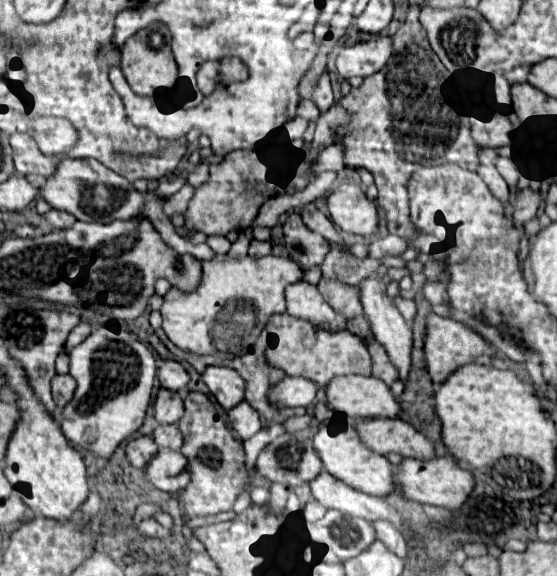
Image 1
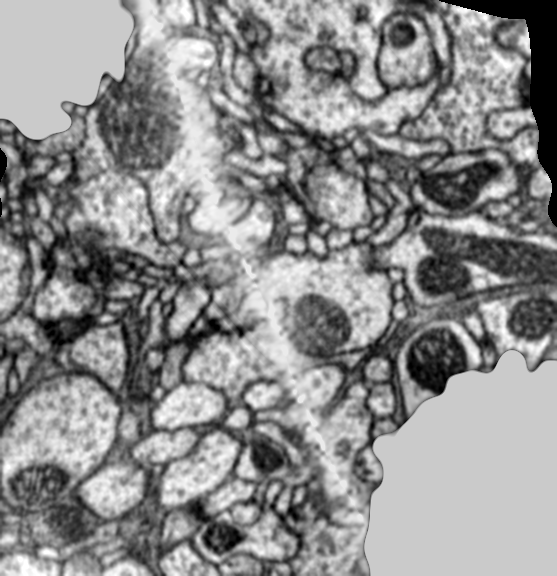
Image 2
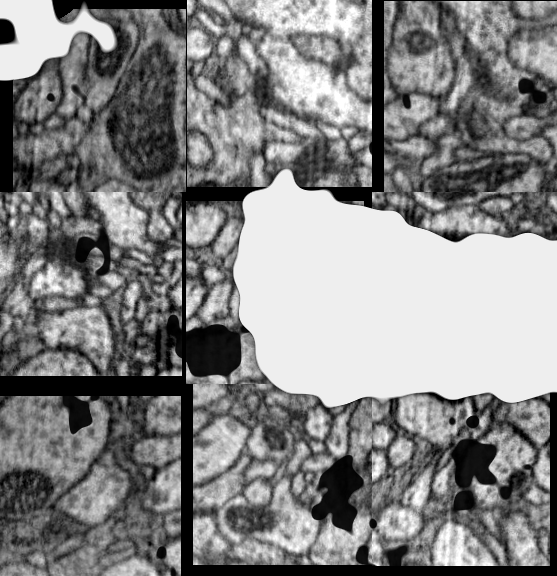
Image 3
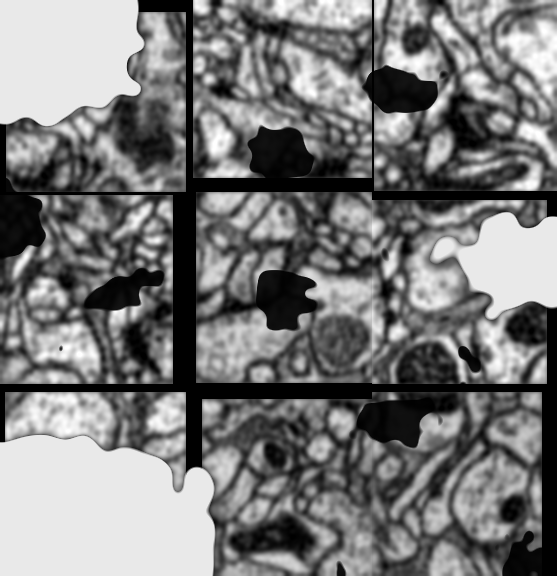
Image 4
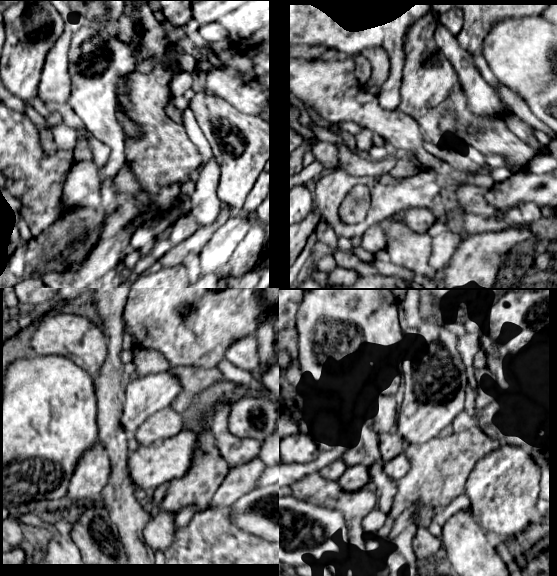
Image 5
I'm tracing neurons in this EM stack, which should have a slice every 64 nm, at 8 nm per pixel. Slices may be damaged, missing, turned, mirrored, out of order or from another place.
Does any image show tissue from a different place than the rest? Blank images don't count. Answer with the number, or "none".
none

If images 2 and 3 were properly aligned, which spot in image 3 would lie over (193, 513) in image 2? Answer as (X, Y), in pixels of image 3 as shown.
(209, 494)

